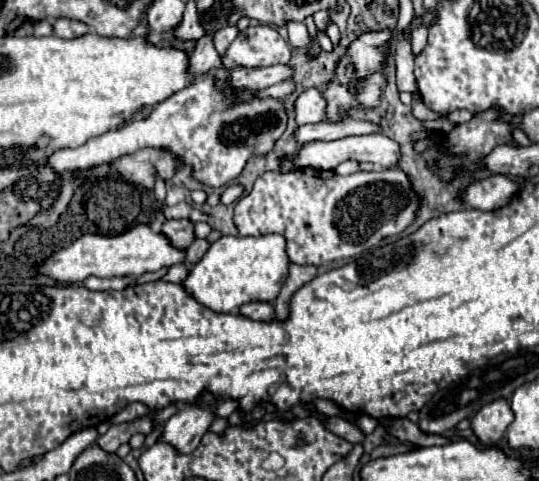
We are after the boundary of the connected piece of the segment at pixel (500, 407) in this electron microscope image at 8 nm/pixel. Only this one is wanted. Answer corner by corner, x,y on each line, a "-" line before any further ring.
497,399
483,405
483,409
479,409
475,417
471,419
471,425
483,445
493,445
503,437
511,421
513,421
513,411
511,411
509,401

